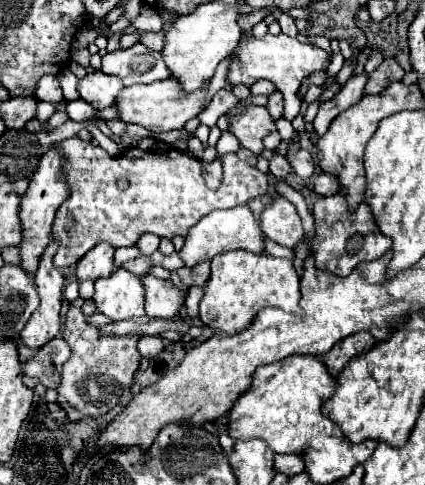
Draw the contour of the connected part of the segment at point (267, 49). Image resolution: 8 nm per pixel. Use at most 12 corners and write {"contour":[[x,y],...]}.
{"contour":[[280,33],[242,39],[230,85],[270,81],[284,95],[284,117],[298,113],[302,79],[330,57]]}

